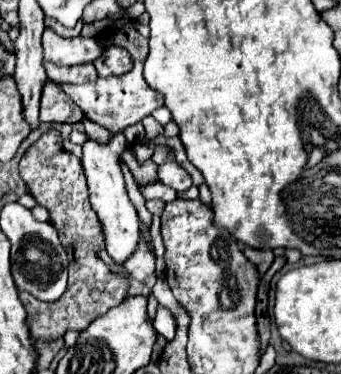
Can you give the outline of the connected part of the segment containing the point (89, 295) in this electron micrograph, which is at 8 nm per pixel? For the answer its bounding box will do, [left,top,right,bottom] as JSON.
[19,130,129,340]

